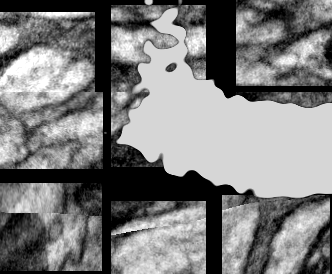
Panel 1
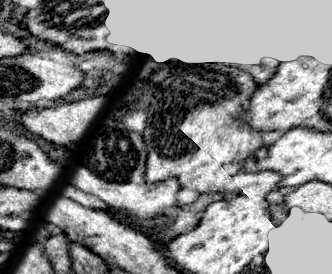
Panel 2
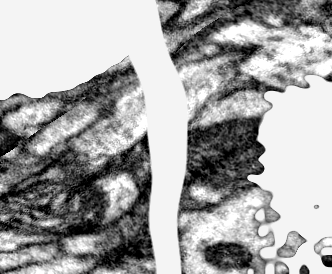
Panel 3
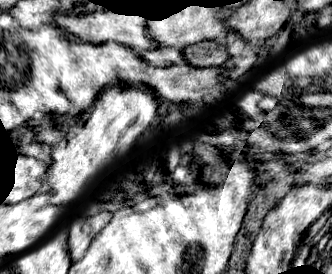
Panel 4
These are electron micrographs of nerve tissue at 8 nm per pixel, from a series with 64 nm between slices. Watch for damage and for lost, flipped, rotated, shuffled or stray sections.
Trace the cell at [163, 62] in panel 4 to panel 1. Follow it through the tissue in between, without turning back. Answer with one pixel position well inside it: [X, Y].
[122, 16]

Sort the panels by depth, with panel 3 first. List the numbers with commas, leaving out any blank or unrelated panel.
3, 4, 2, 1

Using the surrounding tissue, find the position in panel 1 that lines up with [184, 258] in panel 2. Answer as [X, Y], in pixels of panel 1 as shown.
[65, 63]

